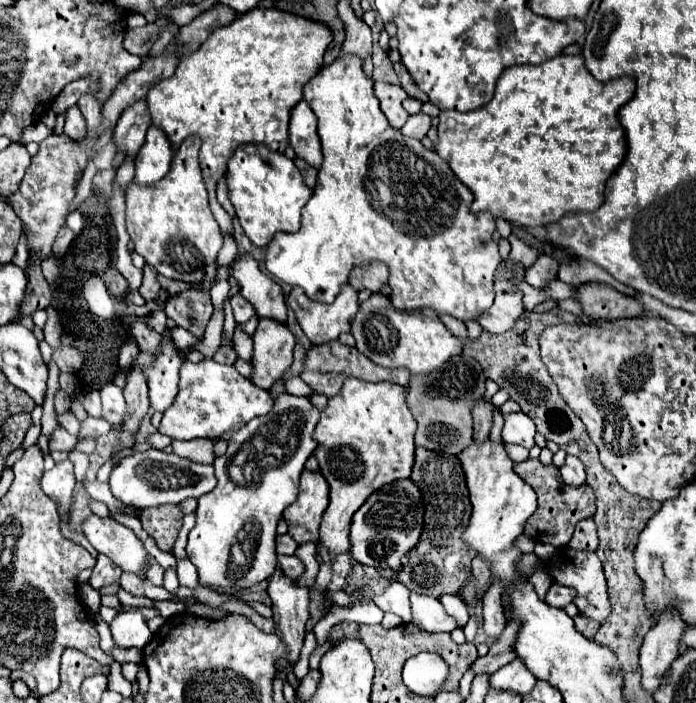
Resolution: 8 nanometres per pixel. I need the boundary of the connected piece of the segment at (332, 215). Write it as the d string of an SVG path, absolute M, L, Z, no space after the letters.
M339 54L333 64L321 68L317 72L317 76L313 76L303 86L303 94L305 94L305 100L311 104L311 108L313 108L313 112L315 112L315 116L319 120L319 130L317 132L319 132L321 146L323 146L323 164L319 168L319 178L317 178L317 186L313 190L313 196L303 208L303 220L301 220L299 232L295 232L295 234L279 232L279 234L275 234L275 238L267 246L265 266L267 266L269 274L275 276L277 280L281 280L283 284L289 284L291 288L295 288L295 286L303 288L305 294L311 300L331 304L333 298L339 294L341 286L347 284L349 274L353 272L353 268L369 268L369 264L381 262L381 264L387 264L387 268L389 268L389 288L391 288L389 300L391 300L395 310L423 310L423 308L431 308L437 314L449 314L449 316L455 316L457 320L463 320L463 322L465 320L477 320L477 316L481 312L485 312L487 306L493 304L493 298L495 298L493 276L495 276L497 266L501 264L499 248L497 248L497 244L491 238L495 228L497 228L495 226L495 218L491 214L487 214L487 212L471 214L469 204L473 202L473 194L471 194L471 190L467 186L463 186L455 178L455 174L449 168L449 164L435 150L423 148L423 144L419 140L407 138L399 130L395 130L395 128L391 128L387 124L387 118L381 112L381 108L379 108L379 100L373 94L373 80L363 72L363 62L361 62L359 56L355 56L355 54Z

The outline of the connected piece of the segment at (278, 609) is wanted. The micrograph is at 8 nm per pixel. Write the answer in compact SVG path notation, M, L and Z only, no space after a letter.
M275 570L269 578L267 594L273 602L273 620L277 624L277 636L289 648L289 662L295 664L303 646L305 624L309 620L309 588L297 586L295 580L287 578L283 570Z

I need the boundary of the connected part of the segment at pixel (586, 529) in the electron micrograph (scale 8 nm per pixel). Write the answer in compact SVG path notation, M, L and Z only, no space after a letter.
M587 518L587 520L579 522L569 546L579 548L579 550L595 550L597 544L599 544L599 536L595 530L595 520Z

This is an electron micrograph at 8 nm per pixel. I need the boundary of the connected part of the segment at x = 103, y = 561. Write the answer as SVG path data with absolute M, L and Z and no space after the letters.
M99 554L97 557L97 564L93 568L93 574L89 578L89 584L93 588L101 588L105 584L113 584L119 582L121 570L116 566L105 554Z

